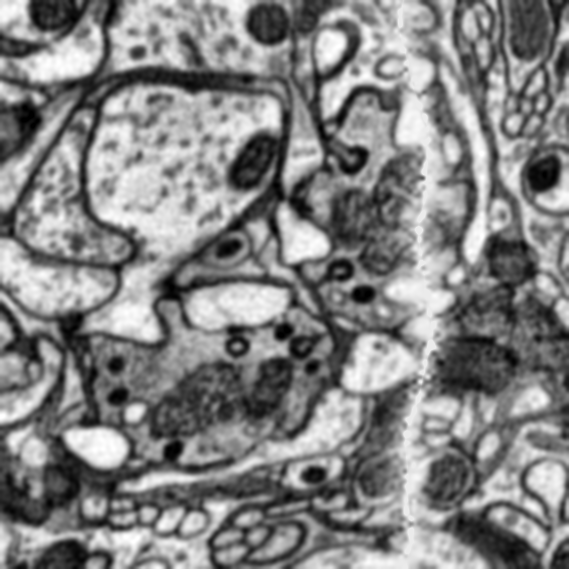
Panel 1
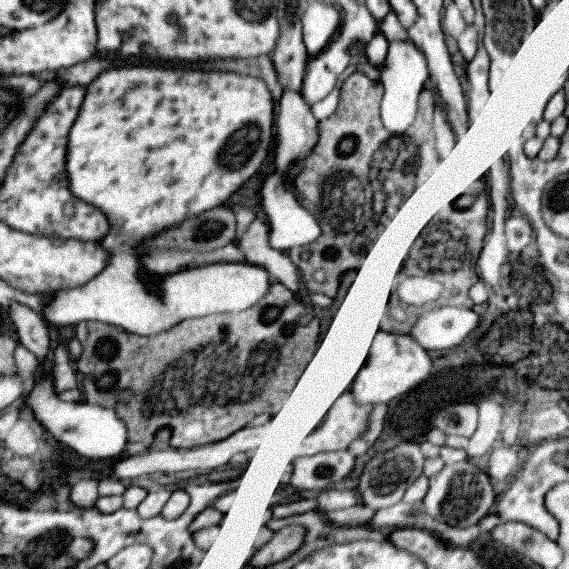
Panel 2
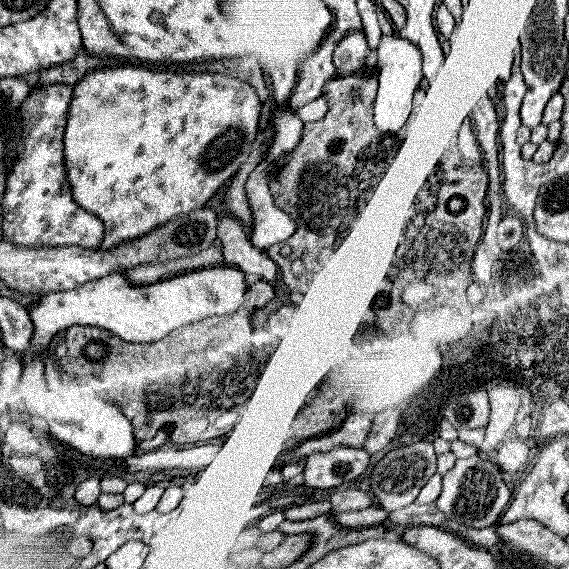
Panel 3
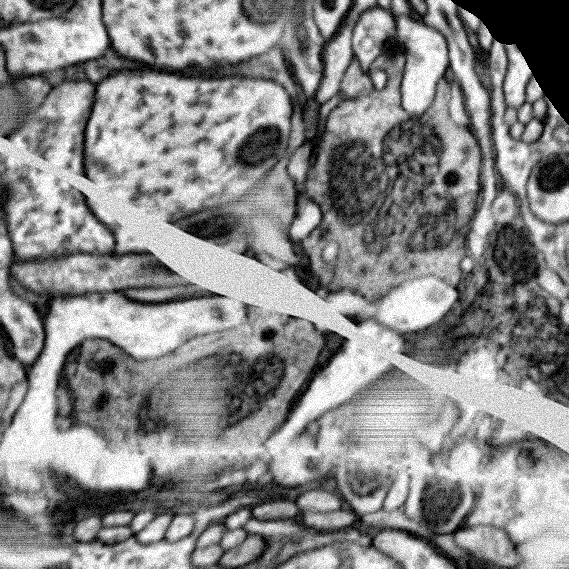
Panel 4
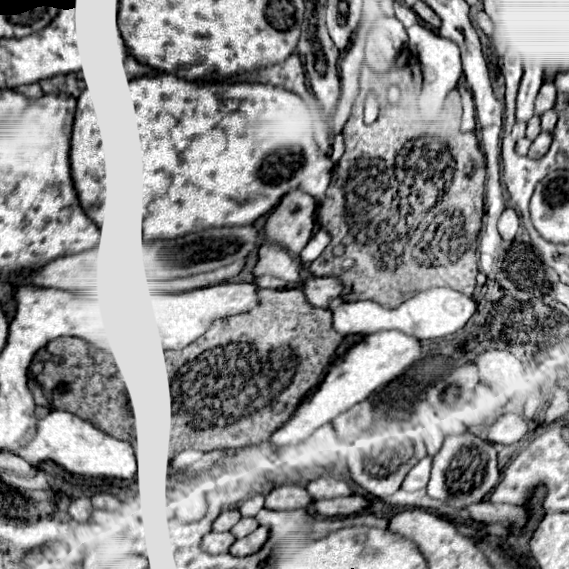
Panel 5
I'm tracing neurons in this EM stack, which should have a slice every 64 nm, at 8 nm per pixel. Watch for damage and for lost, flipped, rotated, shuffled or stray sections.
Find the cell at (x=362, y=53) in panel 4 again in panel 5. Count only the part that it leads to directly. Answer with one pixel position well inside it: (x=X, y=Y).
(x=387, y=38)

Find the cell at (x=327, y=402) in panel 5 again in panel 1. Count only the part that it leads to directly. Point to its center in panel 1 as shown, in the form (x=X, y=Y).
(x=378, y=362)

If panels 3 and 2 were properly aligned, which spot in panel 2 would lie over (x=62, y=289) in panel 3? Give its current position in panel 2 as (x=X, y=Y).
(x=67, y=283)

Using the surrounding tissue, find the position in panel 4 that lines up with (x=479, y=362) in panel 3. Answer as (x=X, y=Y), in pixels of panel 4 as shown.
(x=448, y=346)

